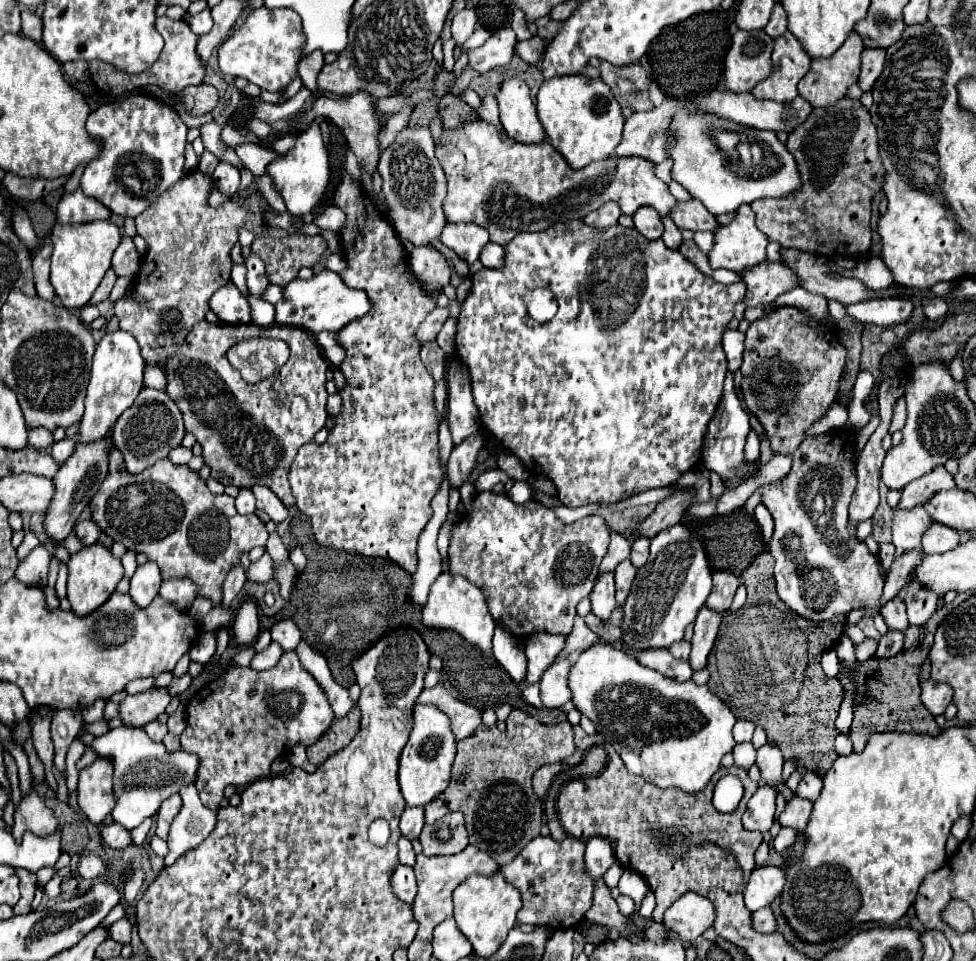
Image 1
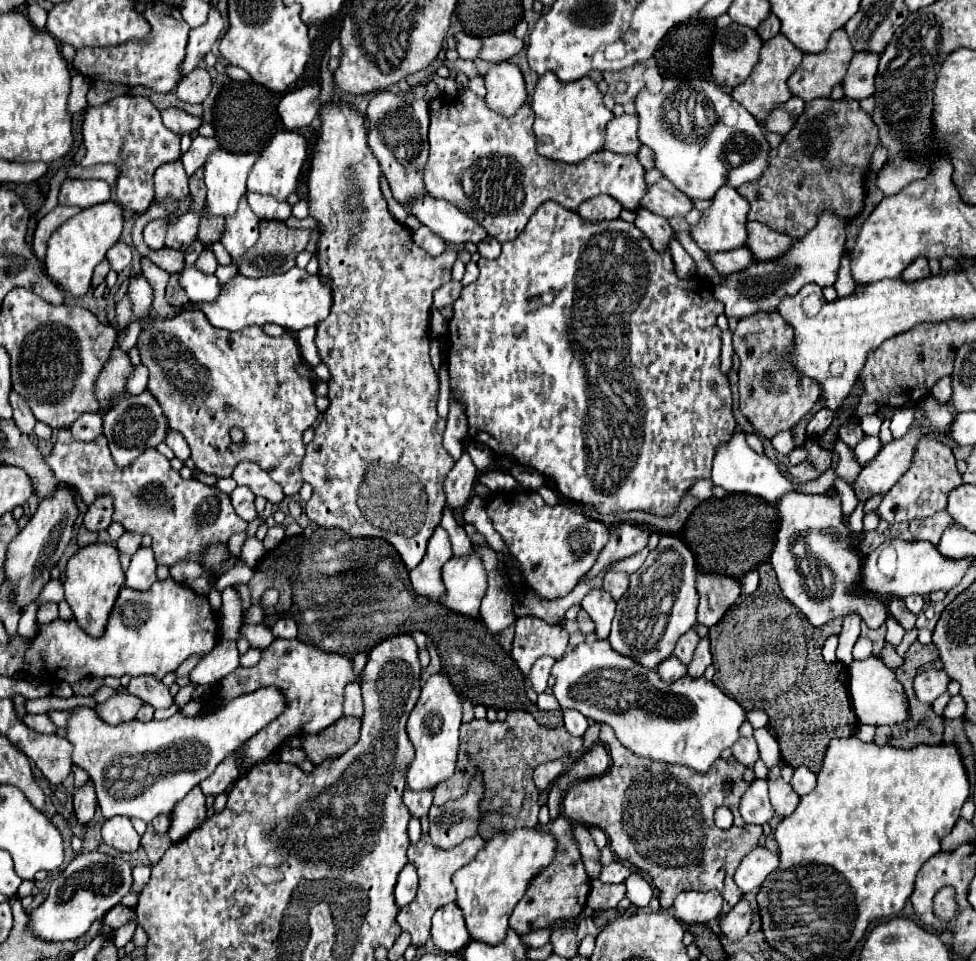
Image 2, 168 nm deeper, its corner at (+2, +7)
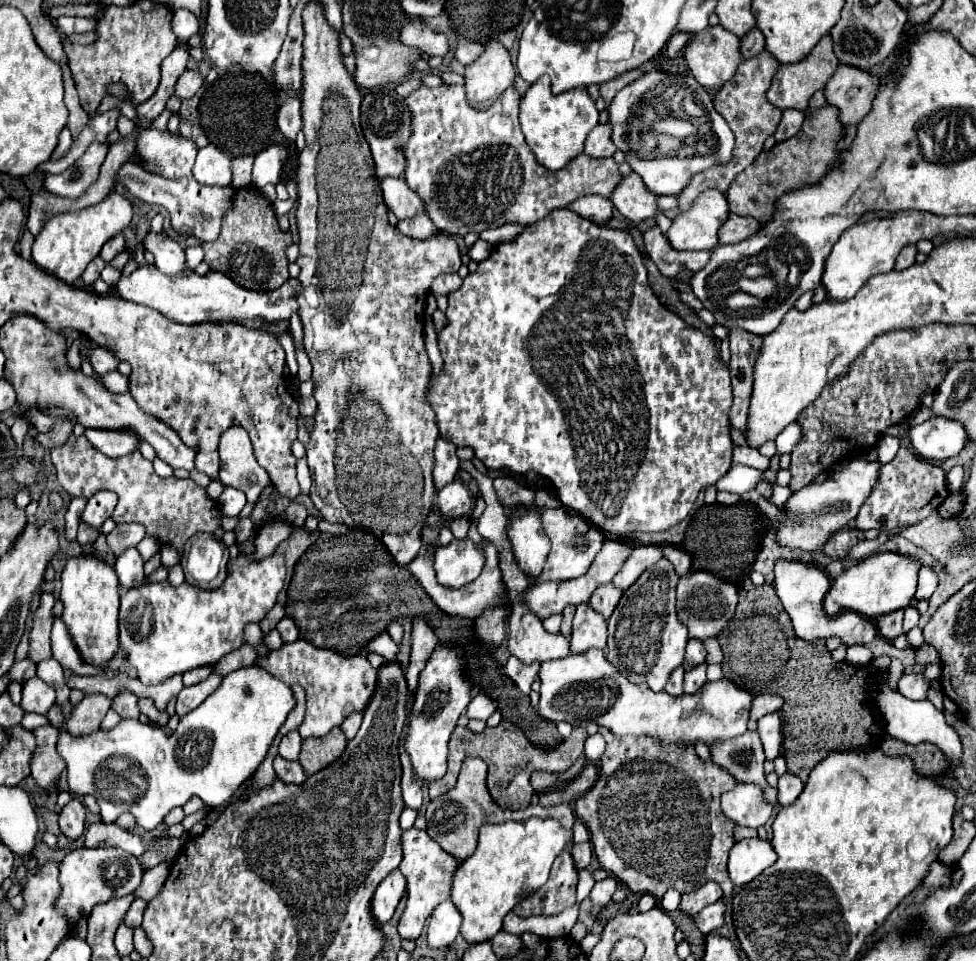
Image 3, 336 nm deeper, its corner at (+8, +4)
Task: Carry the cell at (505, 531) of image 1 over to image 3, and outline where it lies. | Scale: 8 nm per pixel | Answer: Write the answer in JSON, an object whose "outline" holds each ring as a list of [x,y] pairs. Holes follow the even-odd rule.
{"outline":[[[560,506],[556,510],[546,508],[542,512],[542,522],[544,522],[544,530],[546,530],[548,538],[552,540],[552,550],[548,554],[544,572],[538,578],[538,582],[540,580],[572,580],[572,578],[586,574],[594,556],[600,552],[600,548],[604,544],[602,532],[594,524],[584,520],[580,514],[572,512],[570,508],[564,508],[564,506]]]}

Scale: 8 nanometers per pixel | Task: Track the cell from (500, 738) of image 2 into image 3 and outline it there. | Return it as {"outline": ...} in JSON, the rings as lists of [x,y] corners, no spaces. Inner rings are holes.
{"outline":[[[502,720],[496,728],[486,728],[482,734],[470,732],[466,726],[456,726],[450,744],[448,744],[448,770],[442,776],[442,780],[432,780],[430,782],[430,798],[438,798],[440,794],[452,790],[456,786],[456,768],[460,768],[462,760],[468,756],[480,756],[488,764],[488,790],[494,796],[494,802],[500,808],[524,808],[530,806],[532,800],[532,786],[530,786],[530,774],[538,768],[550,770],[550,772],[566,772],[580,756],[584,750],[584,740],[586,740],[586,730],[584,728],[574,728],[570,738],[566,738],[558,748],[554,750],[542,750],[534,744],[530,744],[514,724]]]}

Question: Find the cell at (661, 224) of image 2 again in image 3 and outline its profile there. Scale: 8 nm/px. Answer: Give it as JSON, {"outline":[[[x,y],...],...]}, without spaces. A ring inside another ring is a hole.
{"outline":[[[652,226],[644,232],[644,246],[646,246],[652,262],[662,272],[662,276],[668,276],[668,278],[674,278],[678,272],[684,272],[684,270],[698,272],[710,258],[710,252],[672,250],[666,236],[660,232],[658,226]]]}

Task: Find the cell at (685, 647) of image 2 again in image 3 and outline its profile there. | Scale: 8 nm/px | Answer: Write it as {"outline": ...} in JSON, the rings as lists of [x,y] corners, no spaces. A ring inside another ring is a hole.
{"outline":[[[688,640],[682,668],[684,668],[684,670],[696,668],[696,666],[700,666],[700,664],[706,662],[706,656],[708,656],[708,652],[706,652],[706,648],[704,648],[704,644],[702,644],[700,640]]]}

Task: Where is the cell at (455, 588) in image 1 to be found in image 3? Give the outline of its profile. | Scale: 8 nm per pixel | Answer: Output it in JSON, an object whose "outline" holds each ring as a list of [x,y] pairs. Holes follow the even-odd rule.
{"outline":[[[454,538],[448,546],[440,546],[434,554],[436,578],[448,588],[462,588],[464,584],[474,582],[480,576],[484,562],[484,552],[470,538]]]}

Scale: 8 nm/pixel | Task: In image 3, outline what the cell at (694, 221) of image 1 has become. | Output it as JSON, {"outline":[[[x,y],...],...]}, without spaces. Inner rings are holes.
{"outline":[[[634,172],[620,178],[620,184],[612,190],[610,200],[614,208],[630,222],[654,218],[658,212],[656,196],[644,186],[640,176],[636,176]]]}

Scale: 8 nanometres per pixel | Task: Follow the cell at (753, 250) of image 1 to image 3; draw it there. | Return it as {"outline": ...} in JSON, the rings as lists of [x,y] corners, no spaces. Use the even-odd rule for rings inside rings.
{"outline":[[[704,190],[690,210],[680,212],[666,238],[674,250],[712,250],[718,244],[716,232],[728,218],[726,196],[718,190]]]}

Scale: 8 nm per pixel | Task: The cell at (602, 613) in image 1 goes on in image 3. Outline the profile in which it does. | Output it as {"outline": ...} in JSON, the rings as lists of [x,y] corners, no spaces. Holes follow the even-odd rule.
{"outline":[[[580,604],[572,622],[570,650],[574,654],[584,654],[590,648],[606,648],[606,620],[588,608],[588,604]]]}

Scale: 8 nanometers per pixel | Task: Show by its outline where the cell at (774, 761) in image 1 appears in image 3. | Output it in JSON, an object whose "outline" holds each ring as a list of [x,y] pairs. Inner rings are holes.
{"outline":[[[780,712],[766,714],[758,720],[758,734],[764,744],[766,760],[774,760],[782,754],[782,718]]]}

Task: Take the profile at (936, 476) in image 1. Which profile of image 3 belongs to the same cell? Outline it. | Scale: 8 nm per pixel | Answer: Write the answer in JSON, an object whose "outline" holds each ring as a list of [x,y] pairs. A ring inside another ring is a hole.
{"outline":[[[900,446],[894,460],[880,466],[880,480],[876,480],[868,500],[860,506],[856,528],[864,532],[870,528],[892,530],[902,524],[916,524],[934,514],[946,496],[946,472],[928,460],[916,458],[916,454],[908,446]]]}

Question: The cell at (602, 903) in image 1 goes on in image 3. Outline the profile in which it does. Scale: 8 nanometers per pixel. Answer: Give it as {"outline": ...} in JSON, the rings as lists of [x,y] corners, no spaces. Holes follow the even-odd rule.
{"outline":[[[466,758],[464,762],[462,762],[462,770],[460,770],[460,776],[458,776],[458,784],[450,790],[450,792],[446,792],[446,794],[442,794],[442,796],[438,796],[438,798],[434,798],[434,800],[430,800],[430,804],[428,804],[428,808],[426,808],[426,824],[428,824],[428,834],[440,844],[440,848],[444,850],[444,852],[448,852],[448,854],[452,854],[452,856],[456,856],[456,858],[460,858],[460,860],[464,860],[464,858],[468,858],[472,852],[474,852],[474,848],[476,848],[476,838],[478,838],[478,828],[482,826],[482,824],[488,824],[488,822],[494,822],[494,824],[498,824],[498,822],[506,822],[506,820],[514,820],[514,822],[522,822],[522,820],[528,820],[528,818],[532,818],[532,816],[536,816],[536,818],[558,818],[560,822],[562,822],[562,826],[566,826],[566,828],[572,828],[572,824],[574,824],[574,812],[572,812],[572,808],[570,808],[570,804],[558,804],[558,806],[550,806],[550,808],[544,808],[544,806],[528,806],[528,808],[522,808],[522,810],[504,810],[504,808],[500,808],[494,800],[492,800],[492,796],[488,794],[488,788],[486,788],[486,764],[484,764],[484,760],[480,760],[480,758]]]}

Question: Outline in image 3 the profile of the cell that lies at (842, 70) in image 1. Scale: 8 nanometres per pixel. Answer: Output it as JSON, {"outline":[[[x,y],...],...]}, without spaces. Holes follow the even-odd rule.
{"outline":[[[824,36],[816,46],[814,50],[802,60],[802,62],[796,62],[796,64],[782,64],[774,78],[772,78],[772,86],[768,88],[766,92],[766,100],[780,108],[780,110],[788,110],[788,108],[796,108],[796,110],[806,110],[808,106],[808,100],[810,96],[816,92],[816,90],[822,90],[826,86],[826,82],[830,80],[830,76],[836,72],[838,68],[838,60],[832,52],[832,40],[830,36]]]}

